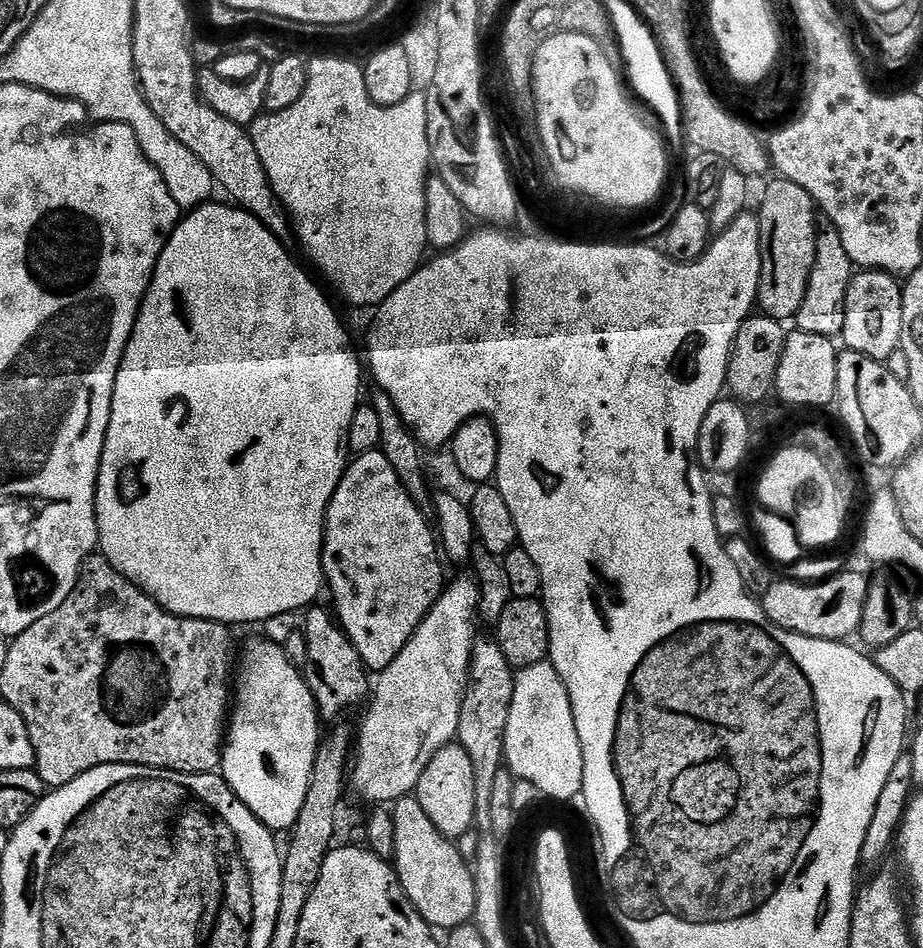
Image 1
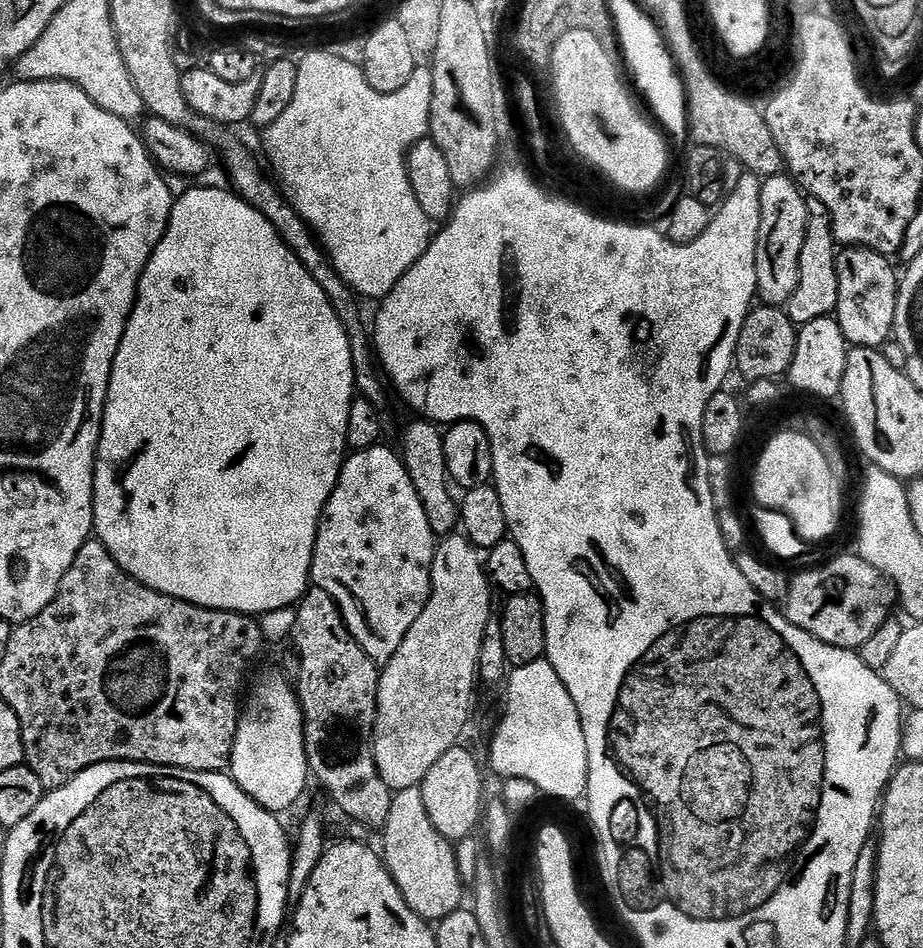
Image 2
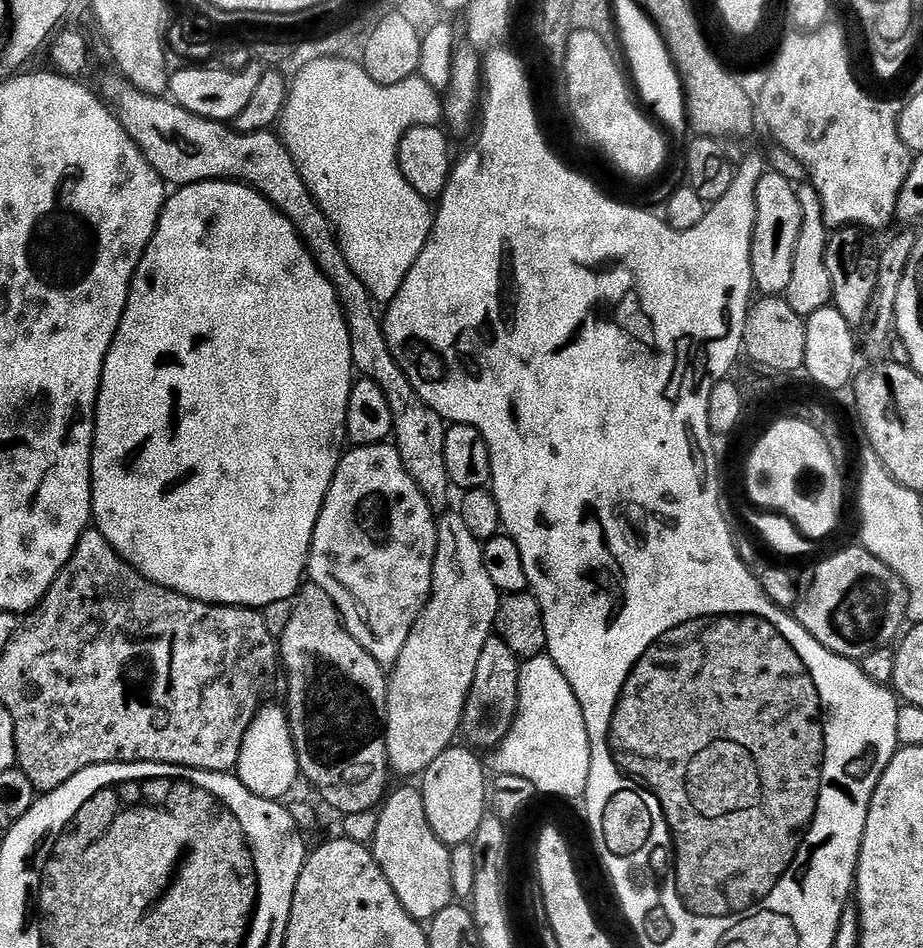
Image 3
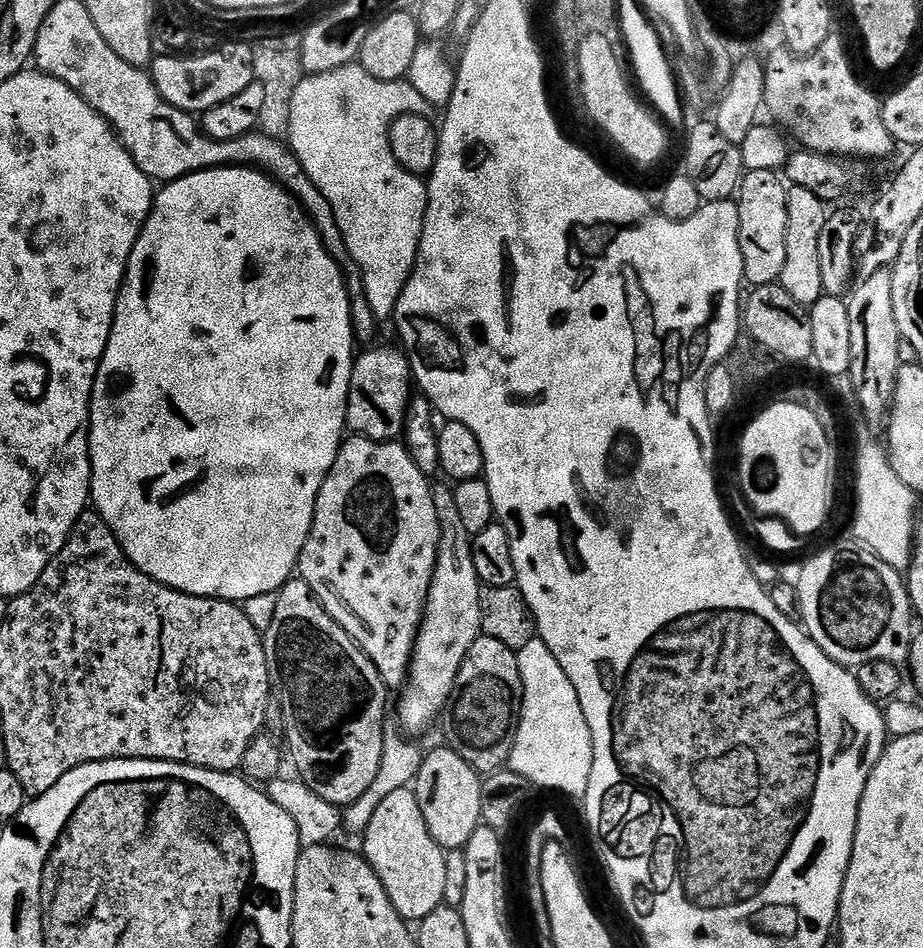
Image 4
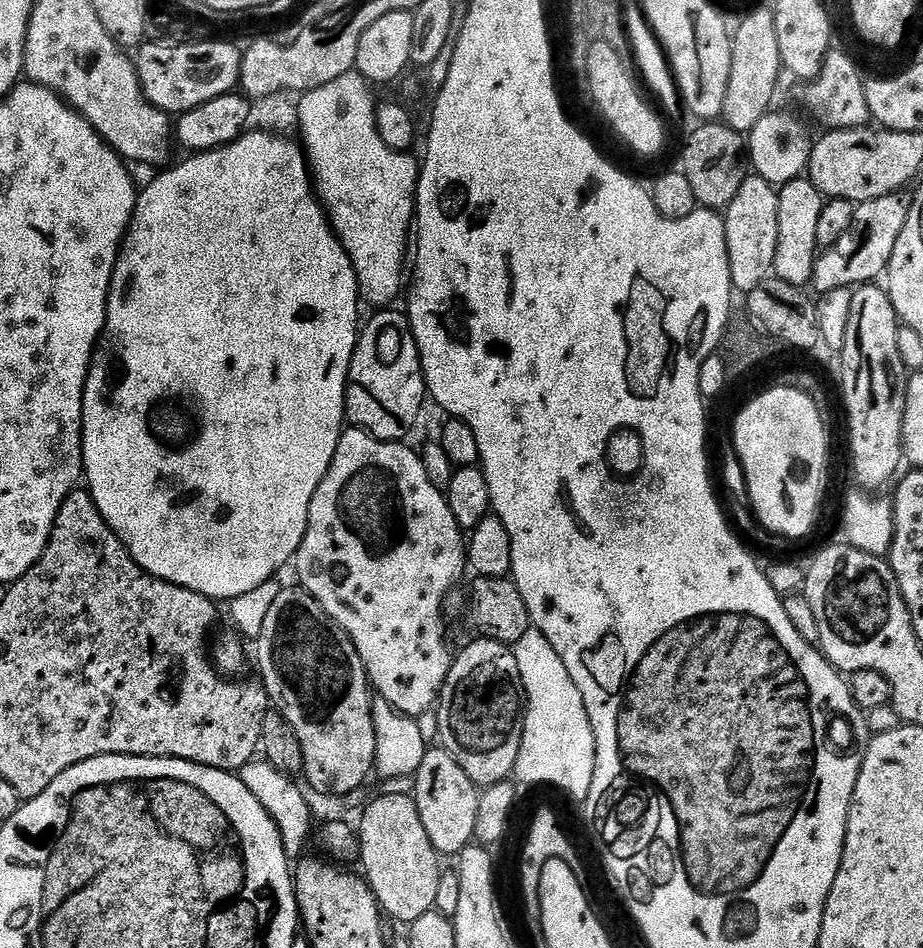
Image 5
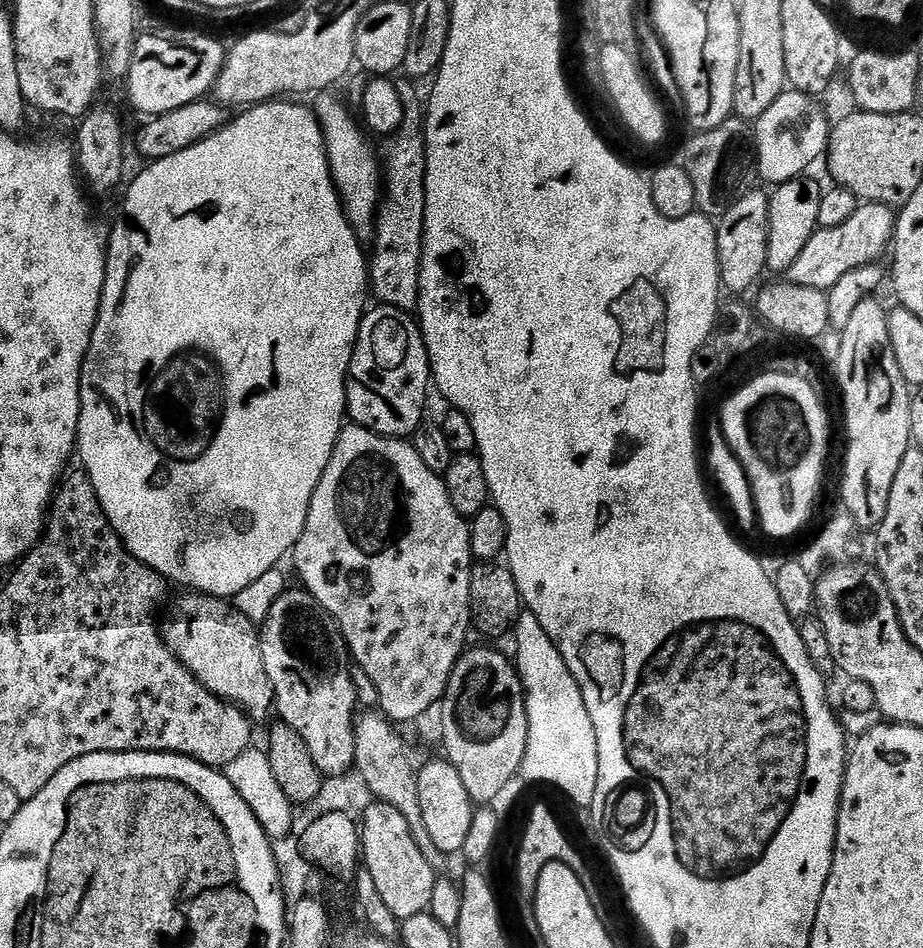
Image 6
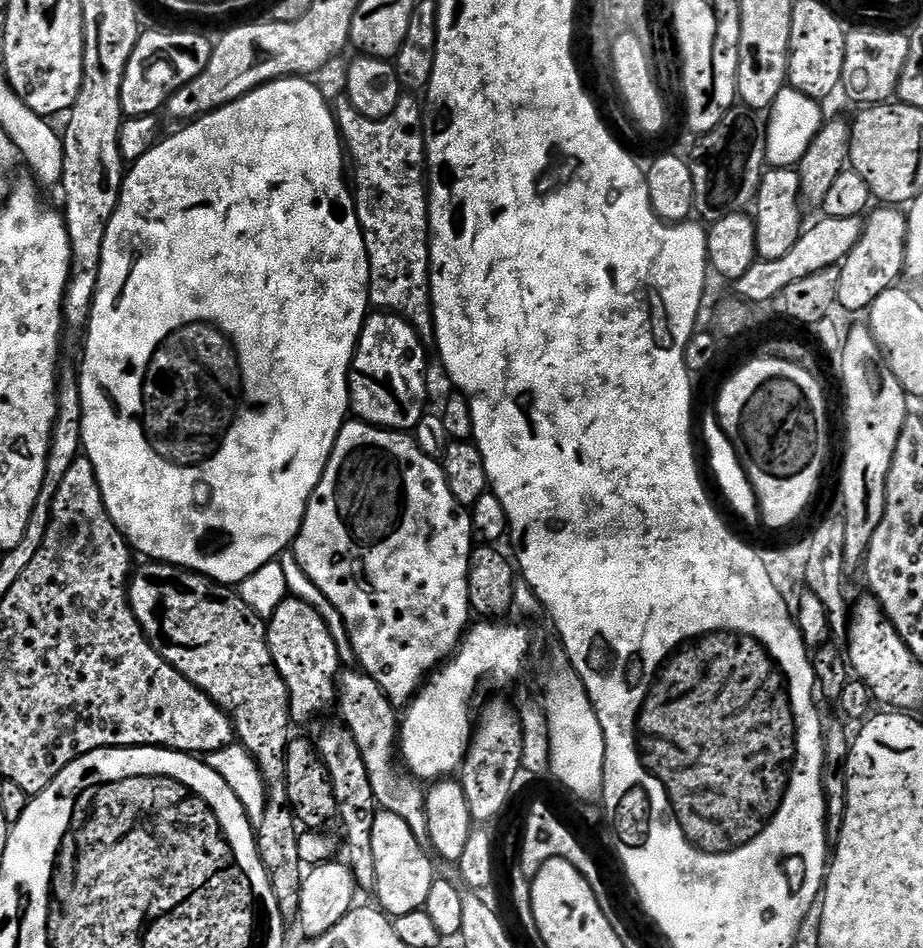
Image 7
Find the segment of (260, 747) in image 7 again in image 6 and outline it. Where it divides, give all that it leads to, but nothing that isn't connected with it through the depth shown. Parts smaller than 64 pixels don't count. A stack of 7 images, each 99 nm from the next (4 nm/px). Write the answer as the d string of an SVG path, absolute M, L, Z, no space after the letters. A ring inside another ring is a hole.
M188 590L172 604L168 617L162 620L162 635L164 643L182 663L191 670L199 684L206 686L214 695L241 708L248 719L253 722L264 720L268 715L273 715L276 695L274 686L270 682L270 674L266 672L266 662L262 658L260 633L257 625L246 618L237 610L235 603L218 596L206 596L202 592Z

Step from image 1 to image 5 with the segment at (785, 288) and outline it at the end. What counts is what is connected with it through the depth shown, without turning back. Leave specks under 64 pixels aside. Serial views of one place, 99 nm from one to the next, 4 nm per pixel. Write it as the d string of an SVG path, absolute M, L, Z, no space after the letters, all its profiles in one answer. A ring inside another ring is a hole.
M750 174L742 182L738 194L734 194L734 202L730 202L723 213L730 278L737 293L753 292L773 275L774 254L778 254L779 201L780 194L773 181L766 176Z

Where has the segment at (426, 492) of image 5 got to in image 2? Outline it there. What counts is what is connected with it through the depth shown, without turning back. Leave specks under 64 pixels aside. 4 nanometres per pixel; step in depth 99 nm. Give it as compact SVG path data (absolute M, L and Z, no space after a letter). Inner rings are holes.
M385 446L374 448L361 448L353 451L345 459L344 465L340 467L340 477L336 483L336 489L332 492L332 497L328 499L328 505L324 508L324 517L320 520L320 529L316 531L316 545L312 551L312 575L311 581L315 587L322 588L330 598L340 608L340 613L344 616L344 624L348 628L348 634L355 640L356 645L371 658L377 666L383 666L394 658L398 646L410 634L410 626L418 622L418 614L426 610L426 602L432 597L432 563L436 557L438 547L438 537L432 531L430 521L426 518L426 510L422 510L422 502L418 498L418 490L414 490L414 482L410 482L410 474L406 470L403 459L396 456Z

